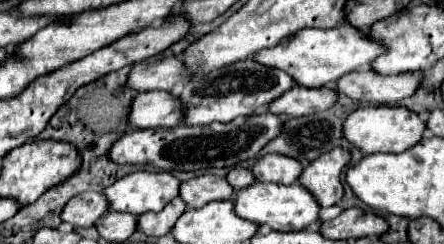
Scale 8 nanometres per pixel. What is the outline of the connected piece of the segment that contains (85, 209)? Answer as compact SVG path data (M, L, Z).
M81 193L75 195L63 209L61 219L73 223L75 227L91 227L109 211L109 201L103 193Z

